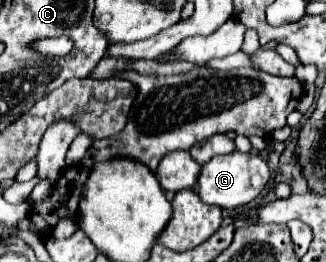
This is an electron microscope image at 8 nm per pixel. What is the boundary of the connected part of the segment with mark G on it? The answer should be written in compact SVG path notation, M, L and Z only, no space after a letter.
M233 151L229 155L217 155L215 159L211 159L211 163L203 165L195 191L199 193L201 201L207 205L217 205L221 209L237 209L257 199L269 179L271 173L265 159L251 153Z

